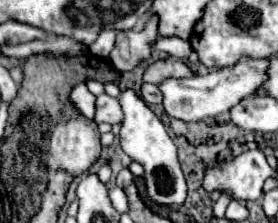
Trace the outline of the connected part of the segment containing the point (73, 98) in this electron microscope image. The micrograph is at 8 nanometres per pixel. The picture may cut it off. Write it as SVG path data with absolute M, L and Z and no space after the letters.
M80 83L80 85L76 85L76 87L70 91L70 103L72 103L86 119L92 119L92 117L94 117L94 101L96 101L96 97L88 91L86 83Z

